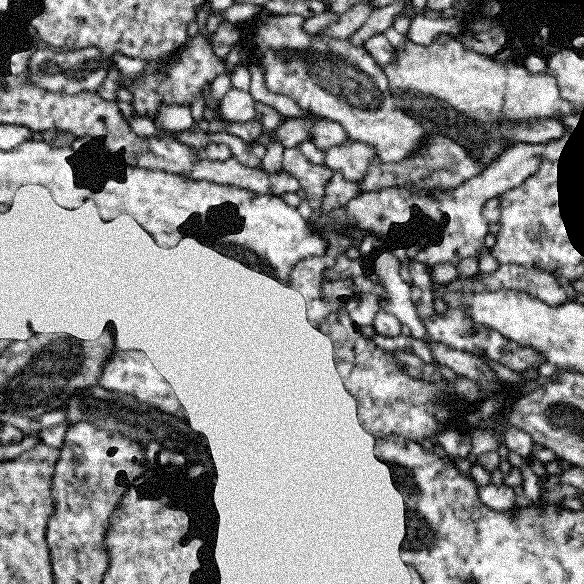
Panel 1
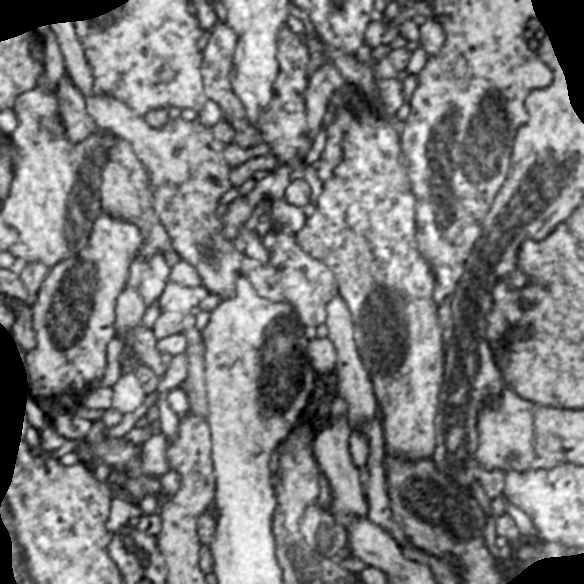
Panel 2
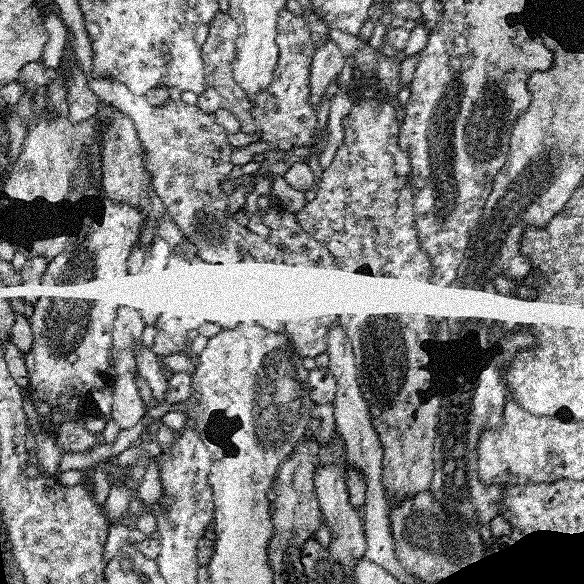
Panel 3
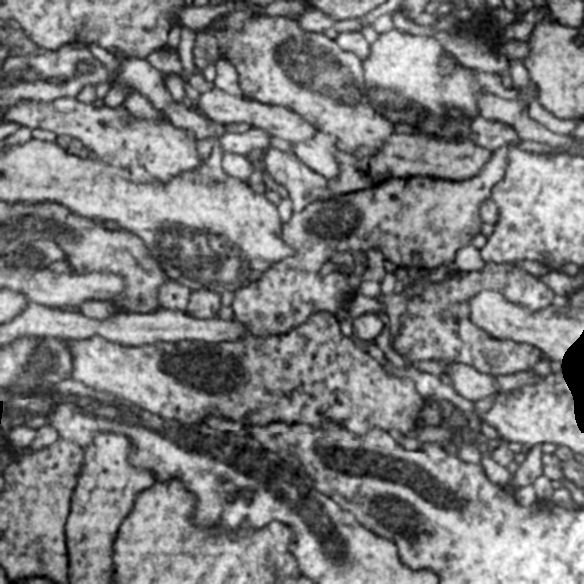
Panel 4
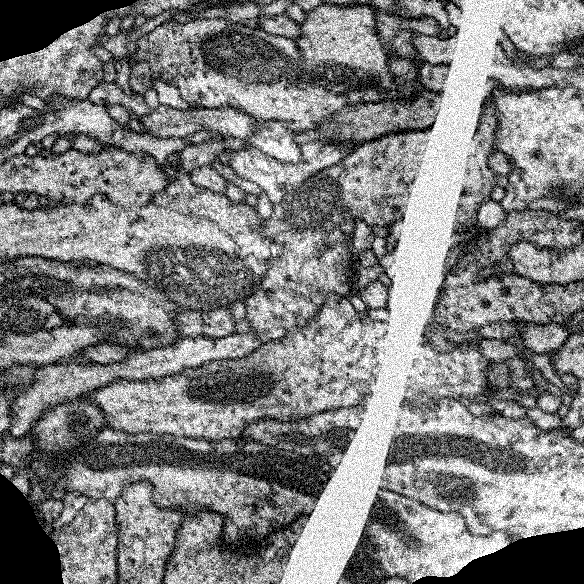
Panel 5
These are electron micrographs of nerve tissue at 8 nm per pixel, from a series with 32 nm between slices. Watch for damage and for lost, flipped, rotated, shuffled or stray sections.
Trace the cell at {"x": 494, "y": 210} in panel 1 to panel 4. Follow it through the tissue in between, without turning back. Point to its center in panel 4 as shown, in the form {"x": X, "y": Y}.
{"x": 488, "y": 210}

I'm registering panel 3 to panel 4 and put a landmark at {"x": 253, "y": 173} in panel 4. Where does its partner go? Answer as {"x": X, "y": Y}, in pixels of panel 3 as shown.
{"x": 182, "y": 366}

